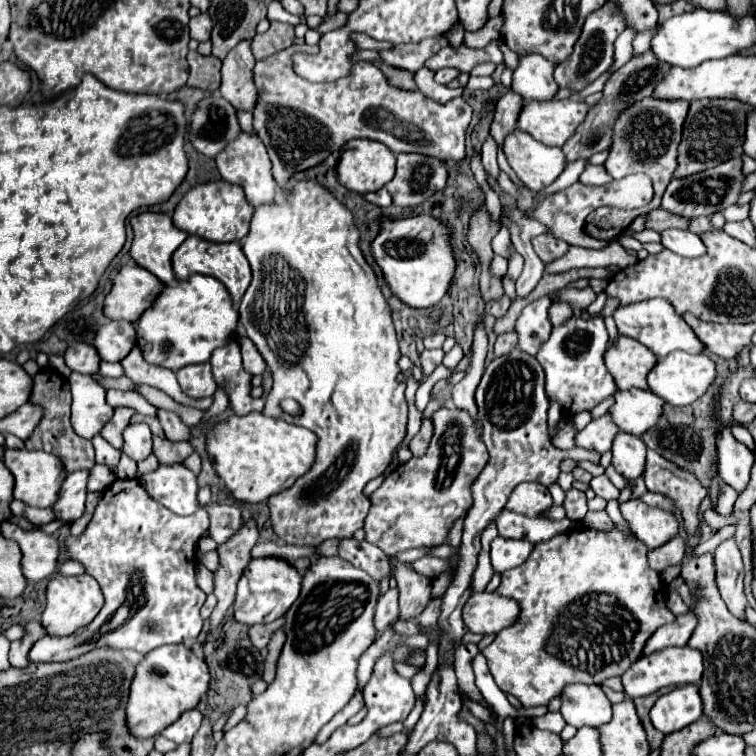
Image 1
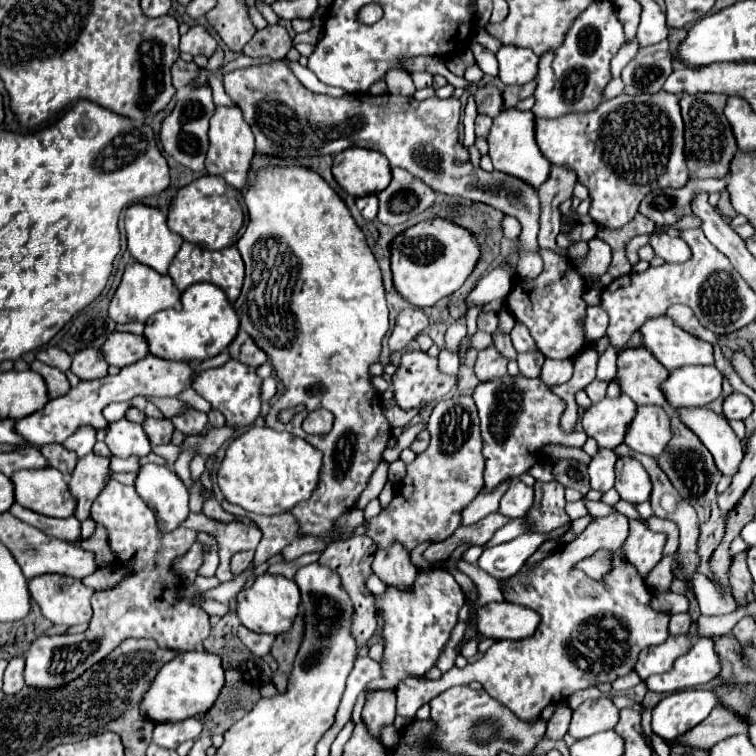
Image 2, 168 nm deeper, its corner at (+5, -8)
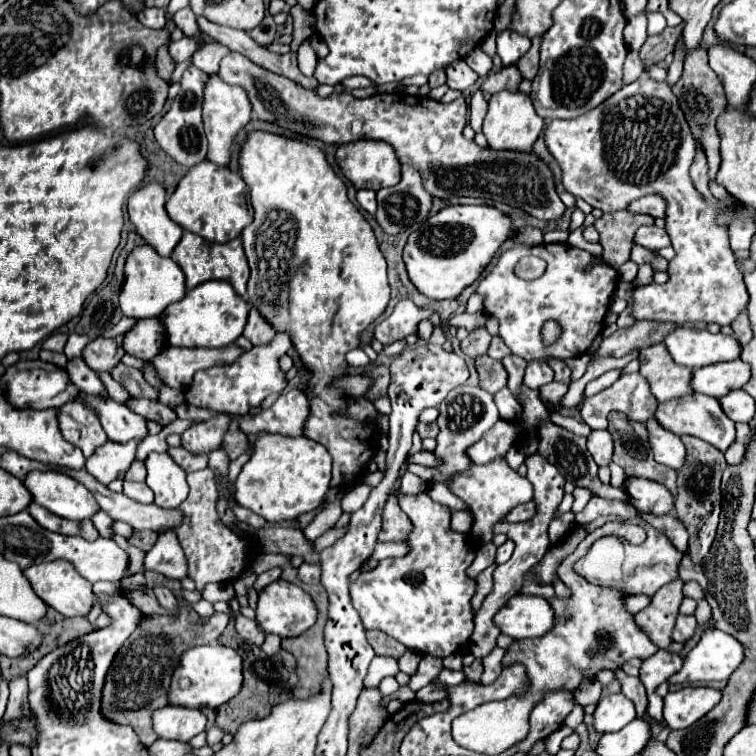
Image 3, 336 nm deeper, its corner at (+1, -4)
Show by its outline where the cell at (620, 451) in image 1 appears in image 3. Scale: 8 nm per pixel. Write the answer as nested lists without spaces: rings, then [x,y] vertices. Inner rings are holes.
[[[629,476],[625,492],[629,496],[629,502],[643,512],[653,512],[661,516],[661,514],[669,514],[675,508],[673,496],[669,496],[669,490],[665,490],[663,484],[657,484],[647,478]]]

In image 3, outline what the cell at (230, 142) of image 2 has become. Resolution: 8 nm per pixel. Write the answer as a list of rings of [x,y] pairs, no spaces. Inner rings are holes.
[[[213,74],[205,88],[205,104],[203,104],[203,122],[205,122],[205,134],[209,140],[207,160],[211,160],[217,166],[229,166],[231,146],[235,144],[239,130],[243,130],[245,124],[249,124],[249,120],[251,120],[251,104],[245,90],[237,86],[229,86]]]

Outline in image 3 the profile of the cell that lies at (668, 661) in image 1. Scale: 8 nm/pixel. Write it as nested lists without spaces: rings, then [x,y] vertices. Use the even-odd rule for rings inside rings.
[[[709,630],[685,656],[683,668],[669,676],[669,684],[727,680],[743,662],[743,644],[721,630]]]

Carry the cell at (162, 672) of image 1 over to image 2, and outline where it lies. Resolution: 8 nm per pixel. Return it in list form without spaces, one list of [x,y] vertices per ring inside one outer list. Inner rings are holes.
[[[203,650],[181,652],[161,668],[153,686],[147,690],[141,702],[141,712],[145,712],[153,722],[173,722],[205,714],[215,704],[223,686],[225,686],[225,670],[221,666],[219,656]]]

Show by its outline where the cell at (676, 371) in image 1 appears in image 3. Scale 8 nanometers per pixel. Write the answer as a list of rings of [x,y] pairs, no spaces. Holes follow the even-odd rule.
[[[741,360],[709,364],[709,366],[693,370],[691,388],[697,394],[721,398],[721,396],[729,394],[731,390],[741,388],[749,380],[749,376],[751,376],[749,364],[745,364]]]

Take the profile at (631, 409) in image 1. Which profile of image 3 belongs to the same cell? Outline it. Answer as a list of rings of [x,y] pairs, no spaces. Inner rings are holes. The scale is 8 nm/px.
[[[655,418],[647,420],[647,432],[649,432],[649,446],[655,454],[655,460],[659,464],[665,464],[673,470],[679,470],[685,462],[685,446],[681,438],[669,430],[665,430]]]

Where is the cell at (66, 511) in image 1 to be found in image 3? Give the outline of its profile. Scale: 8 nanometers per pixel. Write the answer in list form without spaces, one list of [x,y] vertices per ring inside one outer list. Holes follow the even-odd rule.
[[[109,440],[85,460],[85,470],[105,486],[117,478],[123,480],[129,464],[135,458],[137,444],[139,440],[131,440],[129,444],[113,444]]]

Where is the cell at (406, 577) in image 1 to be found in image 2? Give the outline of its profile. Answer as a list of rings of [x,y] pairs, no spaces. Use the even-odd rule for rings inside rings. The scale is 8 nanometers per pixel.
[[[391,544],[389,548],[377,548],[371,568],[389,586],[409,588],[409,584],[417,576],[417,568],[411,562],[411,552],[401,548],[401,544]]]

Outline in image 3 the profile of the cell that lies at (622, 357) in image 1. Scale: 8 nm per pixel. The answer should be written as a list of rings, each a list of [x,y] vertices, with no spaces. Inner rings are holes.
[[[663,344],[643,348],[639,352],[639,364],[641,364],[639,368],[641,376],[649,382],[651,394],[659,402],[681,398],[691,392],[689,374],[693,374],[693,370],[673,364]]]

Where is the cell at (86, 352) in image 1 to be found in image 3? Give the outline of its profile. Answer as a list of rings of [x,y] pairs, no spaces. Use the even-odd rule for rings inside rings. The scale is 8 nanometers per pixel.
[[[123,336],[117,338],[95,338],[89,342],[83,350],[83,360],[85,364],[95,370],[97,374],[101,372],[111,372],[119,360],[123,358],[123,348],[121,348]]]

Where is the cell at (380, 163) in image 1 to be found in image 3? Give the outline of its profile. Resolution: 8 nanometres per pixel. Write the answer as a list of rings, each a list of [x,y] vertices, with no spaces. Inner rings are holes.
[[[357,140],[337,148],[337,166],[357,188],[381,190],[395,186],[401,178],[401,166],[393,148],[379,140]]]

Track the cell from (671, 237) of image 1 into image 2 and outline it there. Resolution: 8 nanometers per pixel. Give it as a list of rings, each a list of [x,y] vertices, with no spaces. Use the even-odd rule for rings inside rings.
[[[651,234],[649,244],[655,254],[667,262],[685,262],[691,258],[691,250],[681,238],[671,238],[667,234]]]

